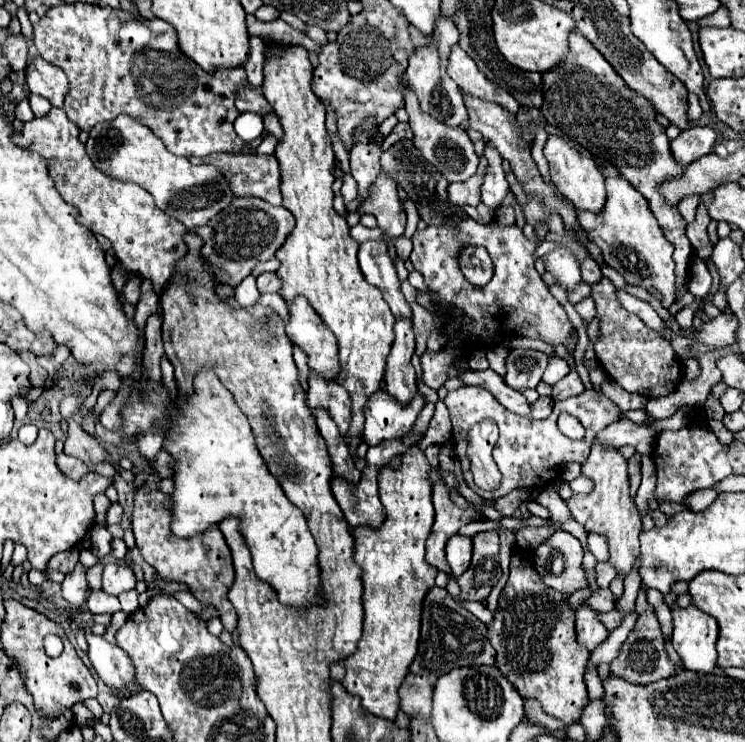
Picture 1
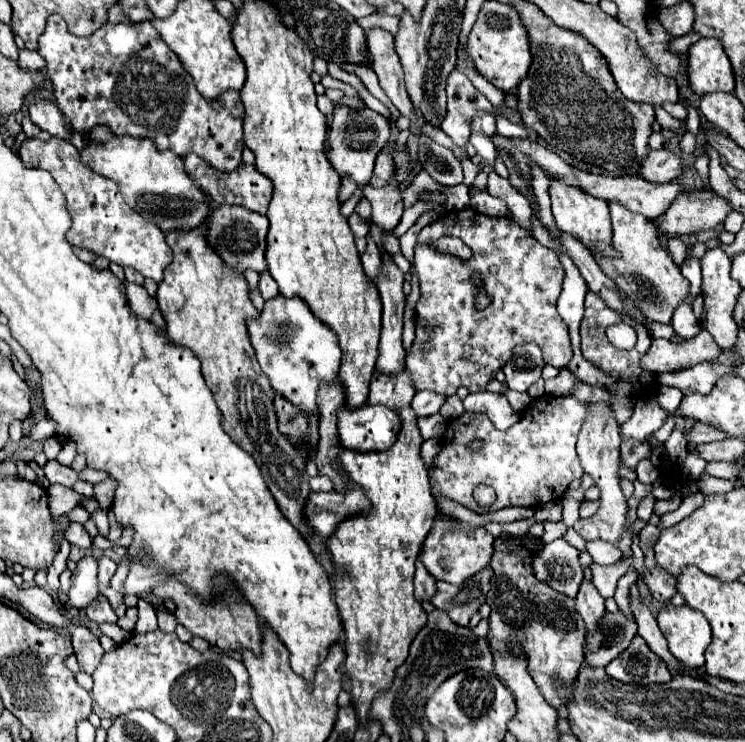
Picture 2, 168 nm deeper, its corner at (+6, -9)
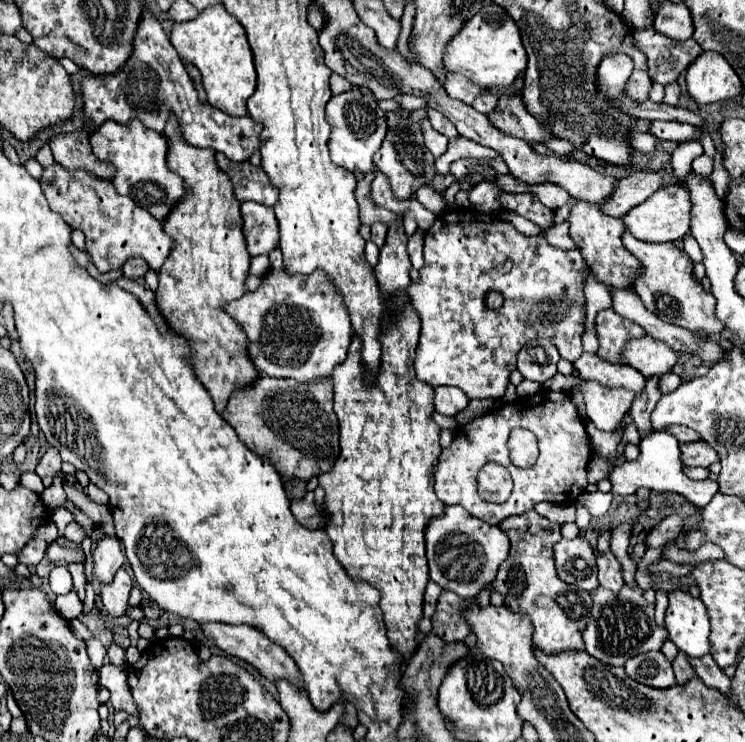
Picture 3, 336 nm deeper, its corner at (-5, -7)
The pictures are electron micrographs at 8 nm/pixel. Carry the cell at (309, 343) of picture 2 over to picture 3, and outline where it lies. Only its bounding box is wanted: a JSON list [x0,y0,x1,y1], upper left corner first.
[224,268,352,382]

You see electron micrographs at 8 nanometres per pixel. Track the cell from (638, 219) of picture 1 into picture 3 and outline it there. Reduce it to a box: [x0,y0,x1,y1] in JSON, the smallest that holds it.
[622,232,724,336]

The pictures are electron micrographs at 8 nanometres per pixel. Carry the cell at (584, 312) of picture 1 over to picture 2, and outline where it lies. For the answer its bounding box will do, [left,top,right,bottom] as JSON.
[545,368,583,396]

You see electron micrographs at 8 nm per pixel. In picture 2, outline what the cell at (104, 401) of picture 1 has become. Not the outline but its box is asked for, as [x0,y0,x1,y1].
[57,440,77,464]

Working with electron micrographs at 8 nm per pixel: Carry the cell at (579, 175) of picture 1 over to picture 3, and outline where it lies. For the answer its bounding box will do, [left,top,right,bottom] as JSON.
[570,202,642,288]

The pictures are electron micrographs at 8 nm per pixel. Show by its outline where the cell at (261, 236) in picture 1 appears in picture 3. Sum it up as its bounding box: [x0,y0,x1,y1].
[242,202,278,256]

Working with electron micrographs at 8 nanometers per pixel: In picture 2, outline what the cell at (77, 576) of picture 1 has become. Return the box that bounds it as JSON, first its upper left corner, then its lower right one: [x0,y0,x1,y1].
[69,556,99,610]

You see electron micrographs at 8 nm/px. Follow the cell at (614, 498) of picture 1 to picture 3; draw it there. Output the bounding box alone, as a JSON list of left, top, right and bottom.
[580,380,634,432]

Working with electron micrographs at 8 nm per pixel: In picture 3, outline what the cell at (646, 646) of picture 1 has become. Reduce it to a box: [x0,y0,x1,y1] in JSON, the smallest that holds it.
[626,652,676,688]

